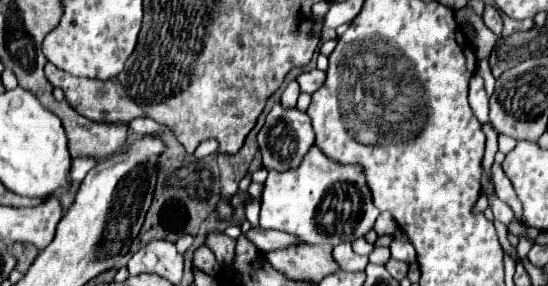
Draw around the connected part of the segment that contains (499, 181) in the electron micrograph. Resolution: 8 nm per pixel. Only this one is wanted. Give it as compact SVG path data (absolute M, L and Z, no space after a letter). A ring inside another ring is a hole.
M493 163L493 165L491 165L491 179L493 179L493 183L495 183L495 191L497 191L499 199L501 199L501 201L505 201L505 203L513 209L515 219L519 221L519 225L527 227L527 223L525 223L525 219L523 219L523 205L521 205L521 201L517 199L517 195L515 195L515 189L513 189L511 181L505 177L503 169L501 169L497 163Z

